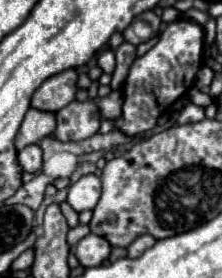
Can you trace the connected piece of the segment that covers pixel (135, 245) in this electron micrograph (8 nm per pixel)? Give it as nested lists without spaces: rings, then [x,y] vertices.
[[[145,234],[145,236],[139,236],[139,238],[135,238],[129,246],[127,246],[127,254],[129,254],[129,258],[139,258],[149,246],[153,246],[155,244],[155,238],[153,236],[149,236],[149,234]]]

